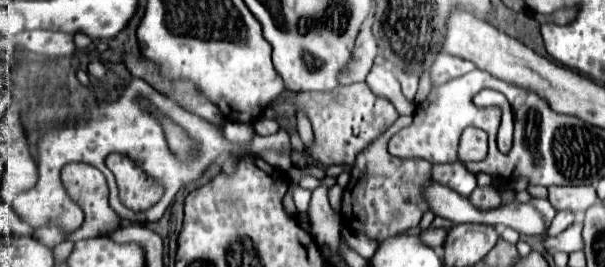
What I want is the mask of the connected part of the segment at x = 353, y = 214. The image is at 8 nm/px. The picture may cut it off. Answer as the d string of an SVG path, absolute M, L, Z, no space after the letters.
M399 116L397 122L377 138L377 142L373 142L365 152L361 152L361 156L357 156L351 170L351 180L343 192L343 226L365 232L377 242L419 226L421 216L427 210L425 200L421 200L421 184L425 184L425 180L431 180L431 162L421 158L397 158L387 150L387 142L391 140L391 136L409 124L411 116Z

